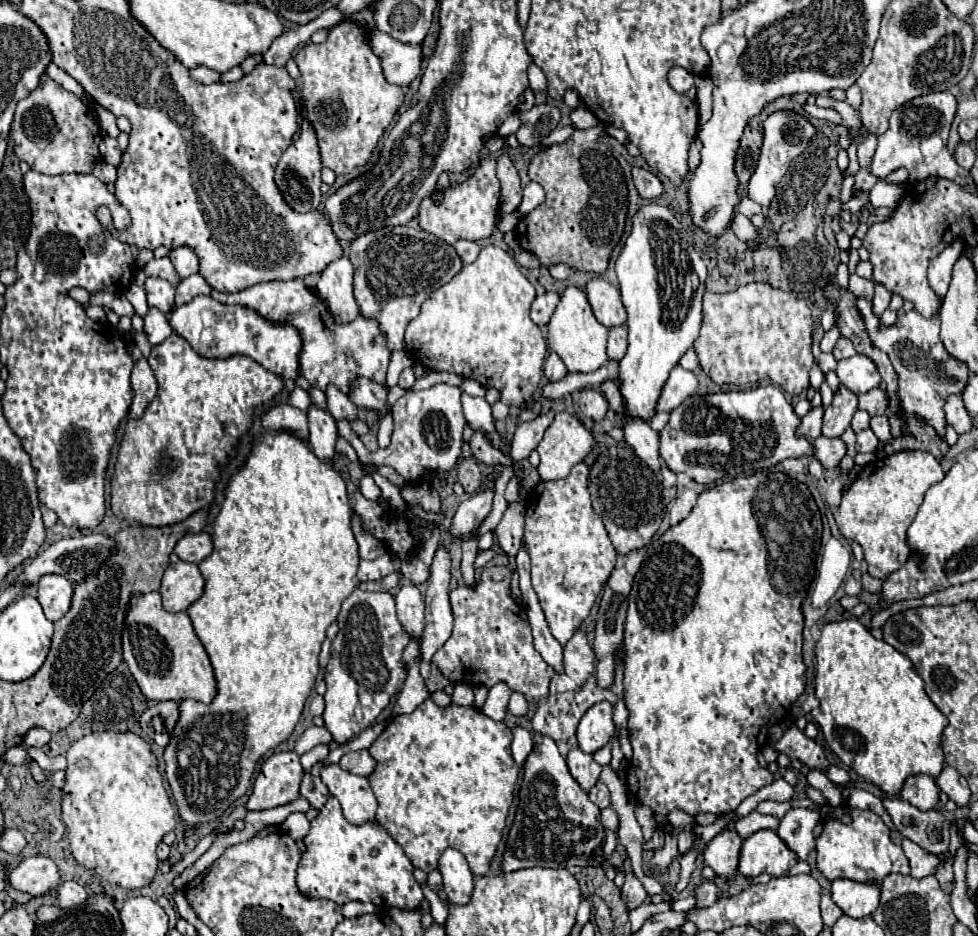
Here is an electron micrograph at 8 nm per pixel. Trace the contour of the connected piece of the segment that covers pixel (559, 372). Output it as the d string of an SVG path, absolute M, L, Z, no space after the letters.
M550 353L546 363L544 363L544 375L550 379L550 381L560 381L564 375L568 373L566 365L560 361L560 357L556 353Z

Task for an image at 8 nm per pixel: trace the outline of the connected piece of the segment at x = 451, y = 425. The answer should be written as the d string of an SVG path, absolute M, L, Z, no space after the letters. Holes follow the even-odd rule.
M438 383L430 389L416 391L410 389L406 391L392 409L394 415L394 433L392 433L392 443L386 449L378 449L369 452L358 438L350 426L348 420L337 421L339 435L343 436L355 449L358 460L362 464L374 463L374 465L388 465L394 467L410 485L416 485L422 479L422 473L428 469L434 473L440 471L450 471L456 467L460 447L462 447L462 429L464 429L464 415L462 415L462 405L460 405L460 387ZM430 417L430 427L436 425L436 445L428 445L426 435L424 435L424 421Z

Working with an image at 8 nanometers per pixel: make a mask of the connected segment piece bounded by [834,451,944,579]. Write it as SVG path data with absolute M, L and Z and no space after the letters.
M900 451L862 467L848 491L842 493L834 519L844 539L862 545L872 577L886 579L908 561L912 549L908 547L906 531L912 523L912 515L918 511L928 487L942 479L944 471L934 455L924 451Z

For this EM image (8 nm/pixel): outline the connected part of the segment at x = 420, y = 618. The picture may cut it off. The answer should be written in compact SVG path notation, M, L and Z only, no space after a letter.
M416 585L400 587L396 595L396 615L410 638L421 643L425 626L425 603Z

